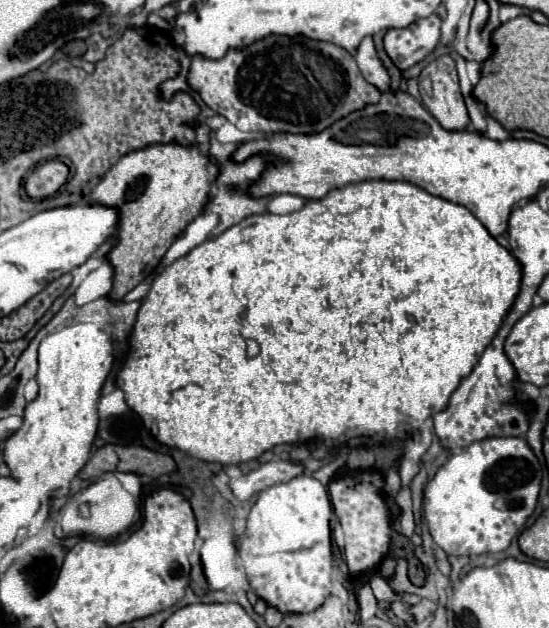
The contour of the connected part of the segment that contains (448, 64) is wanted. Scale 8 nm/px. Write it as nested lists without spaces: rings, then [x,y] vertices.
[[[439,56],[421,70],[419,92],[423,104],[443,128],[463,130],[469,126],[455,62],[449,56]]]

